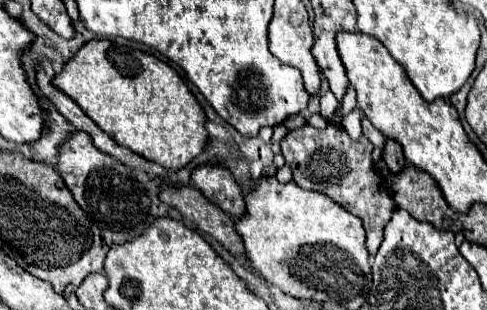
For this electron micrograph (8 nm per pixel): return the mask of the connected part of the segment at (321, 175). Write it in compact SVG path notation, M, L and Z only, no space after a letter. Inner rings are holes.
M305 125L303 129L291 131L281 139L281 151L287 159L287 165L293 169L293 181L299 187L325 193L363 221L367 233L367 251L369 257L373 257L383 241L385 225L391 221L397 205L373 167L373 145L369 139L361 137L359 141L351 141L341 125L327 125L325 131L317 131L315 127Z

